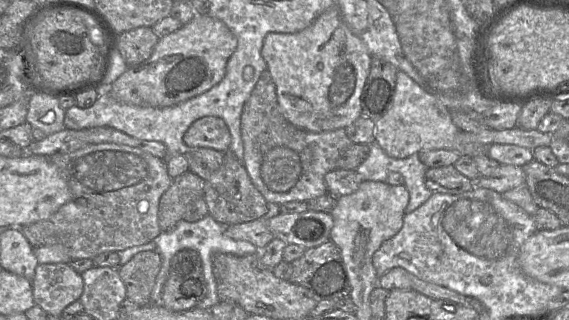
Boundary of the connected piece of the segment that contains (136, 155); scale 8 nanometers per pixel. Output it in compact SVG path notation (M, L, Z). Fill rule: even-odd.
M115 143L89 144L70 153L55 153L45 157L57 167L67 182L70 200L47 219L17 227L33 248L61 244L69 249L72 260L93 259L104 252L119 252L146 244L161 233L158 222L159 202L172 182L164 159L137 147Z

